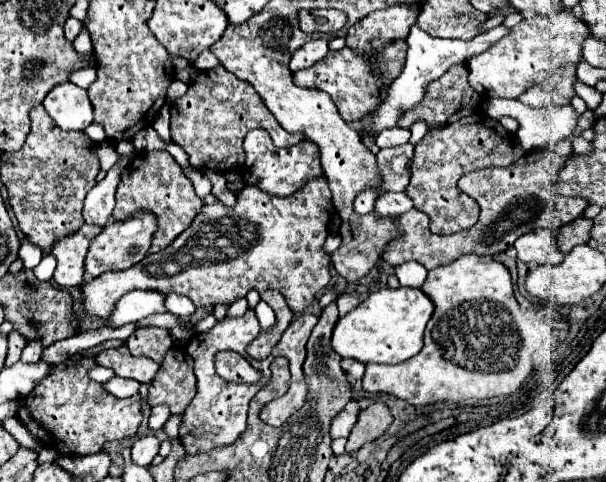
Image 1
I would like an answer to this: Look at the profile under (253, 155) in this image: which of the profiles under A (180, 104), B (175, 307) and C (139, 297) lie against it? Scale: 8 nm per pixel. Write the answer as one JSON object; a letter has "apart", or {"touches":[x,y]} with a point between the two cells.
{"A":{"touches":[270,137]},"B":"apart","C":"apart"}

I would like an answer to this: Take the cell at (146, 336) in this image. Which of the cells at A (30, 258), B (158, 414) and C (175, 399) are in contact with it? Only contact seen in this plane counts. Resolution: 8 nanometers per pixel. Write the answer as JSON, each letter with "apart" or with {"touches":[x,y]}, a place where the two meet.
{"A":"apart","B":"apart","C":{"touches":[165,355]}}

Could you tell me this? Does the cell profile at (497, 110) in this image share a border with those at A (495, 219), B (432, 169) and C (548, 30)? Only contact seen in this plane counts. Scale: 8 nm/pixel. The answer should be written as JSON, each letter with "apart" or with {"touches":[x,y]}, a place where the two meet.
{"A":{"touches":[538,151]},"B":{"touches":[520,143]},"C":{"touches":[501,97]}}

